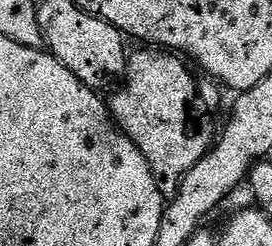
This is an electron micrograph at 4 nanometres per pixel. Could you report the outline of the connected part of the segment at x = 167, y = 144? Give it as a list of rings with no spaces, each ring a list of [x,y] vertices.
[[[166,50],[146,51],[150,52],[138,52],[135,56],[133,53],[127,59],[126,75],[113,93],[115,96],[109,97],[108,107],[114,123],[144,154],[148,166],[154,171],[160,194],[164,198],[171,198],[180,190],[182,177],[210,151],[216,140],[216,128],[214,132],[214,120],[210,117],[213,115],[202,102],[199,81],[194,81],[190,73],[191,65],[181,55]]]

